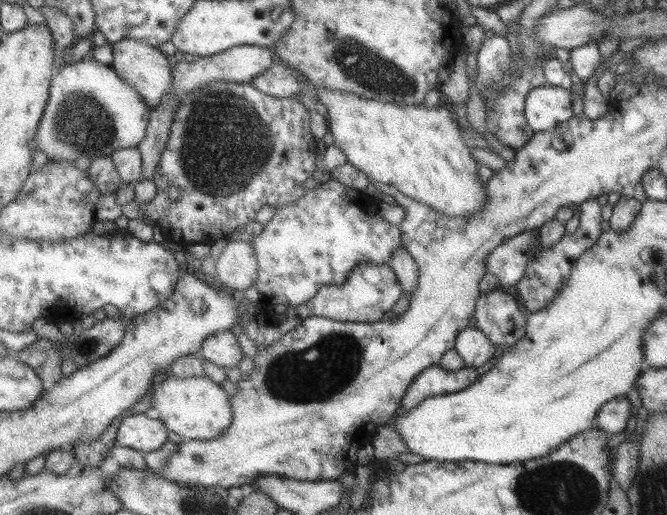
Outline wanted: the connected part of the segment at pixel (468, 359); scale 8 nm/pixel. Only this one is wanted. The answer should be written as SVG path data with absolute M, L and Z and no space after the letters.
M466 327L458 334L455 349L465 366L474 368L486 364L496 352L495 344L476 327Z

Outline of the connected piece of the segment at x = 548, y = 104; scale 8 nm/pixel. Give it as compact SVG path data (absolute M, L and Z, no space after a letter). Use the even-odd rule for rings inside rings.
M548 84L534 87L525 100L525 117L534 133L556 130L574 117L569 89Z

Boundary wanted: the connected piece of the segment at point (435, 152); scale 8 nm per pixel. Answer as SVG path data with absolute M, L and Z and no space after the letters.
M315 87L317 100L328 111L328 131L334 136L334 146L346 155L348 163L358 168L377 184L394 186L406 196L443 212L455 221L476 212L485 203L486 183L478 174L478 166L472 158L472 149L465 144L463 129L454 120L452 109L444 102L432 109L423 103L416 105L364 98L353 92Z

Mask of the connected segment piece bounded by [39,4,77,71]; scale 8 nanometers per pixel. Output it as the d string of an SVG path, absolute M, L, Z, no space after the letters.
M46 4L39 8L40 12L46 18L47 27L51 30L55 44L55 71L60 70L58 67L59 60L62 58L62 51L70 47L74 39L77 39L75 24L64 11L59 8L51 7Z

